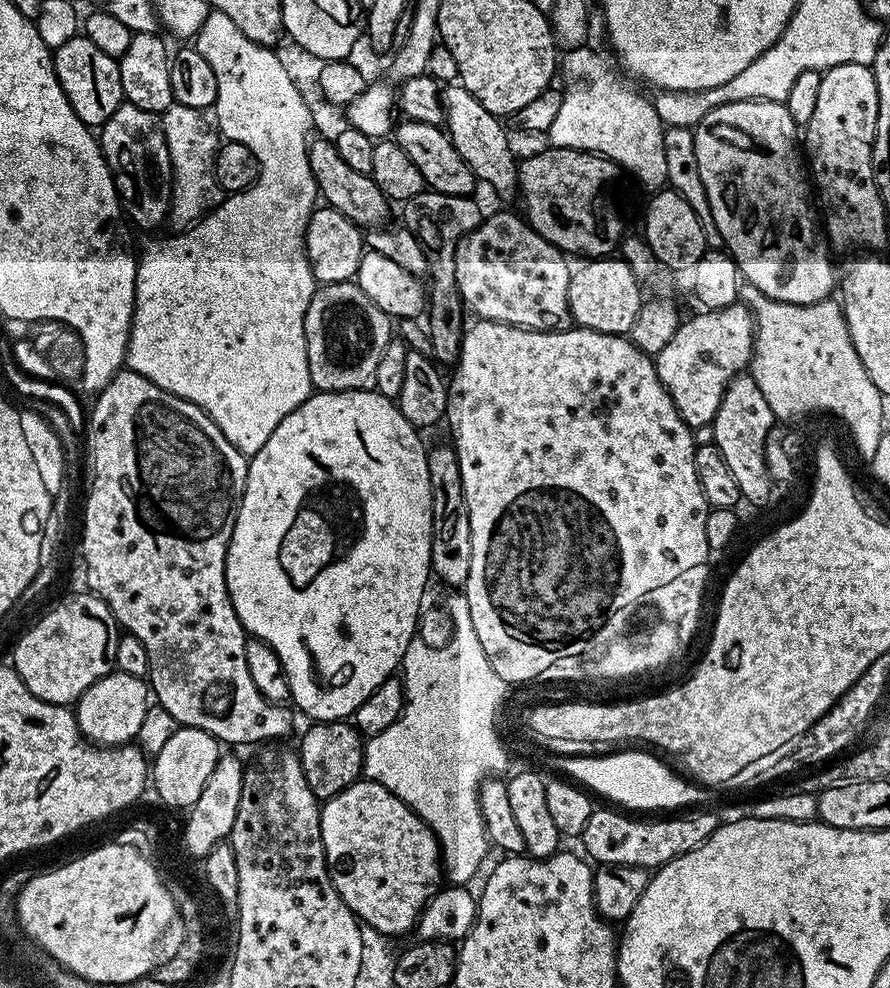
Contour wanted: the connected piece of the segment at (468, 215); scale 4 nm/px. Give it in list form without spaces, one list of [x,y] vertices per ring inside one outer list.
[[[425,190],[414,194],[414,198],[403,201],[404,220],[403,227],[422,246],[428,259],[426,273],[426,331],[430,342],[430,356],[437,365],[455,365],[460,356],[460,338],[464,335],[466,327],[466,309],[460,298],[454,262],[456,261],[456,247],[460,245],[463,236],[469,236],[482,219],[478,205],[472,201],[471,195],[455,196]]]

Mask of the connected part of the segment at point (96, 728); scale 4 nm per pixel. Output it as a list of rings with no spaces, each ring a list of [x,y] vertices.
[[[114,670],[108,676],[95,680],[76,701],[74,711],[80,732],[87,740],[101,746],[131,744],[144,728],[148,700],[150,704],[150,688],[145,677]]]

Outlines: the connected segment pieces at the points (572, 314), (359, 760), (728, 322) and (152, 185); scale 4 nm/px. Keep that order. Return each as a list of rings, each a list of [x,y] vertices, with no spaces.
[[[588,258],[583,261],[580,269],[572,272],[568,283],[568,314],[573,325],[589,328],[595,332],[605,332],[615,336],[631,333],[634,318],[638,318],[638,310],[642,303],[640,296],[641,281],[636,280],[634,271],[621,258]]]
[[[326,720],[307,725],[304,737],[300,740],[298,755],[300,765],[306,774],[306,782],[317,800],[323,802],[342,794],[364,771],[364,745],[361,733],[351,723],[344,720]]]
[[[737,302],[725,308],[700,310],[697,313],[697,316],[692,316],[689,320],[687,317],[681,323],[674,338],[670,338],[670,342],[666,342],[666,346],[662,346],[662,350],[654,358],[656,373],[662,386],[666,386],[678,414],[693,430],[707,429],[711,425],[712,419],[718,414],[718,406],[722,402],[724,391],[728,389],[733,376],[743,373],[749,367],[754,335],[752,311],[745,304]]]
[[[125,102],[114,110],[114,114],[110,114],[110,118],[99,129],[98,143],[104,153],[104,161],[112,171],[112,179],[116,181],[123,215],[127,219],[129,216],[140,228],[156,228],[160,223],[163,225],[168,219],[168,205],[172,199],[172,163],[161,121],[153,113]]]

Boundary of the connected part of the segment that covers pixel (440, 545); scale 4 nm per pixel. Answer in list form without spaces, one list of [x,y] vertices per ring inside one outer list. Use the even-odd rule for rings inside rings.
[[[445,442],[437,448],[429,447],[427,454],[432,507],[432,576],[459,589],[470,574],[470,514],[466,510],[466,498],[462,490],[462,470],[458,466],[458,454],[451,443]]]

